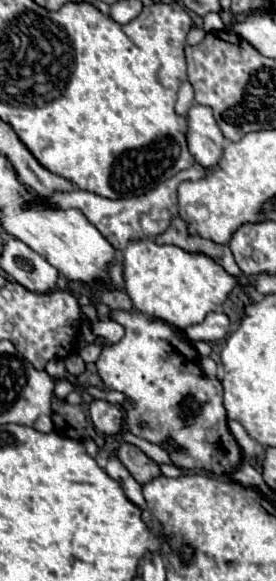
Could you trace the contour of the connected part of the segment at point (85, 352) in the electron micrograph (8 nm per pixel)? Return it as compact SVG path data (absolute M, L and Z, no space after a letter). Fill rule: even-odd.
M87 345L84 349L80 351L80 356L86 364L93 364L97 361L102 347L96 345Z

